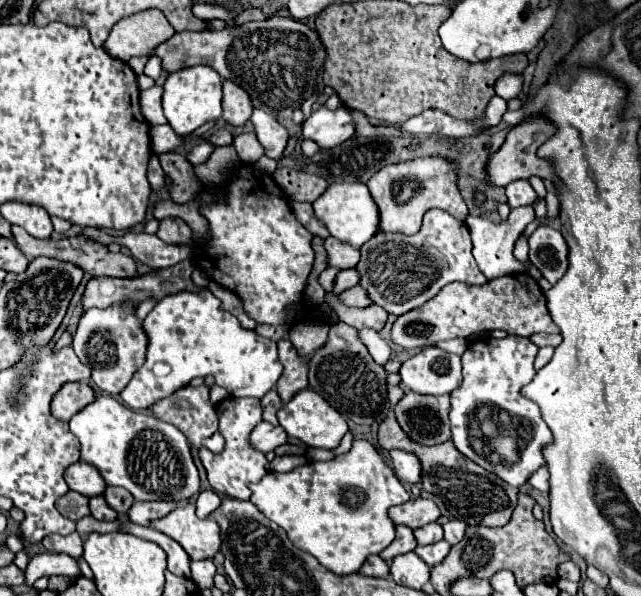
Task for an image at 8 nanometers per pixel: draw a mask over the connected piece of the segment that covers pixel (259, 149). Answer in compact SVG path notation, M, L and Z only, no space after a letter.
M241 134L233 142L239 156L245 156L245 162L257 162L263 156L263 146L255 134Z

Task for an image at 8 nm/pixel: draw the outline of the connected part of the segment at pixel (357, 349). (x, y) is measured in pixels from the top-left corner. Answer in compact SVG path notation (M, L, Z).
M343 322L331 326L327 344L319 348L309 362L309 388L321 394L343 418L363 426L381 422L391 412L385 378L383 366L371 358L357 336L357 330Z

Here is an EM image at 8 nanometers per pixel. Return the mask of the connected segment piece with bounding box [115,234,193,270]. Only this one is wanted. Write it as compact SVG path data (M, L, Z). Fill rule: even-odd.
M125 234L115 242L119 242L121 246L129 246L133 258L151 266L153 270L175 266L183 260L189 260L193 254L193 246L171 246L149 234Z

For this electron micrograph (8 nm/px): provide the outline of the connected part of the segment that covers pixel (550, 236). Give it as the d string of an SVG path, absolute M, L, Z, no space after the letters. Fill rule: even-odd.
M539 226L529 236L529 262L547 278L557 284L567 272L567 244L559 230L551 226Z

